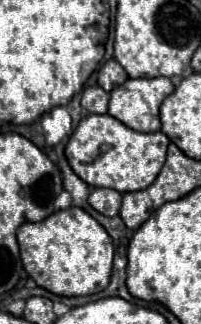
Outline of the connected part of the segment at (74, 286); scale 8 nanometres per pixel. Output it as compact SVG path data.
M68 207L38 223L24 223L18 229L20 257L26 273L44 289L74 297L100 293L110 283L114 245L106 229L84 209Z

